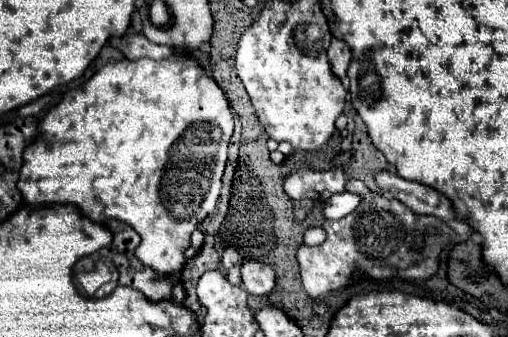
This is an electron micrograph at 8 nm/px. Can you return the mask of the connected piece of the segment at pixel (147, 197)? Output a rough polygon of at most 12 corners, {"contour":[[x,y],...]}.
{"contour":[[187,50],[113,60],[25,148],[27,204],[141,236],[215,210],[233,112]]}

